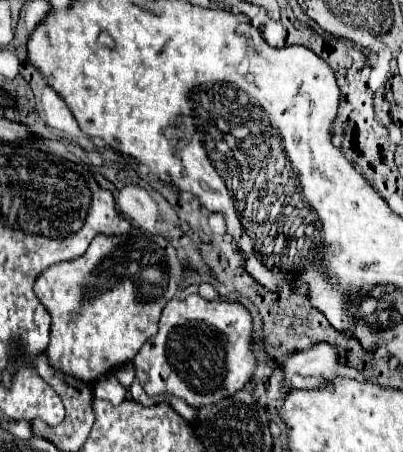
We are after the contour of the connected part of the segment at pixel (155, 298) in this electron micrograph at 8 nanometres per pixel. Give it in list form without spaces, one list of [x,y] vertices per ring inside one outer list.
[[[132,228],[126,236],[98,234],[80,258],[58,262],[40,272],[34,284],[34,294],[52,316],[50,342],[46,348],[50,364],[54,364],[60,372],[90,384],[102,374],[116,370],[122,362],[134,360],[142,344],[158,332],[160,314],[170,298],[176,296],[184,272],[186,270],[182,260],[176,256],[176,248],[172,248],[166,238],[146,234],[136,228]]]

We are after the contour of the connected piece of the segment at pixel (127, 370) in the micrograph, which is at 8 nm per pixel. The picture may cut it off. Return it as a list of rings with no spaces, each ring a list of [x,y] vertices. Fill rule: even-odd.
[[[122,364],[122,368],[118,368],[114,372],[114,376],[120,380],[120,384],[124,384],[126,388],[130,388],[130,384],[134,380],[134,366],[132,364]]]

